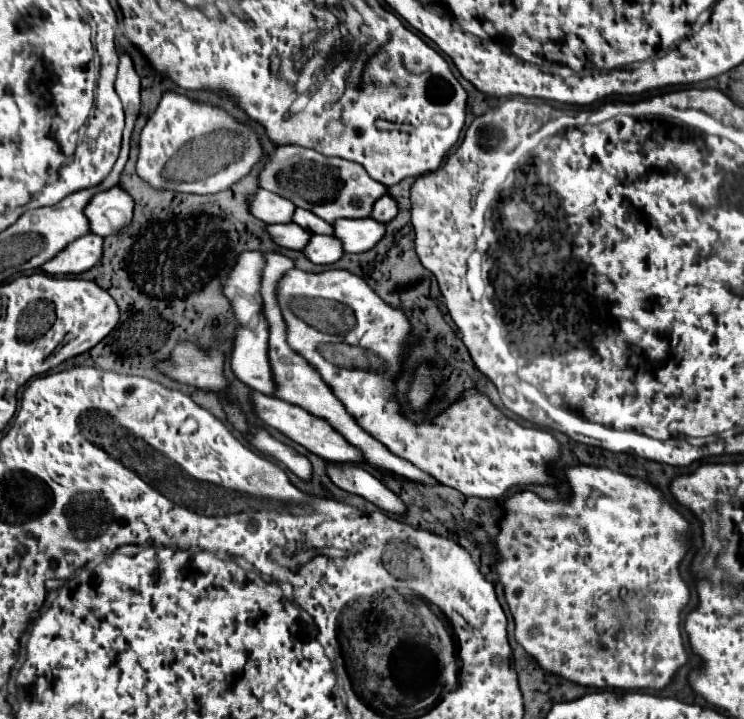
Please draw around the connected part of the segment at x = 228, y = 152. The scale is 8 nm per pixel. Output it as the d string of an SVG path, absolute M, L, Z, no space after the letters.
M164 91L158 109L140 135L138 175L156 189L212 195L238 183L264 159L258 133L242 125L226 109L194 101L176 91Z

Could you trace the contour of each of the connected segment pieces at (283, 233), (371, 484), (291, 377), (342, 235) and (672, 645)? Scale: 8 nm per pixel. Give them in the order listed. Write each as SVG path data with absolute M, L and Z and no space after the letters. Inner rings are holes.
M298 223L270 225L268 233L274 239L274 243L294 251L302 251L306 247L306 241L310 241L310 233L306 233L306 229L302 229Z
M328 467L328 475L340 489L362 495L364 499L374 503L378 509L398 517L408 515L406 503L394 491L390 491L382 481L378 481L370 471L362 467L346 467L346 469Z
M266 253L266 269L264 269L264 277L262 277L262 297L264 297L264 313L266 319L270 323L270 365L272 365L272 373L278 385L278 399L284 399L288 403L300 405L306 411L310 411L316 417L326 419L336 431L340 431L354 447L358 447L364 455L364 463L372 469L388 469L392 473L404 475L412 481L430 481L430 485L440 485L438 481L434 481L434 477L430 477L428 473L422 473L416 465L410 465L410 461L402 461L402 457L394 457L394 453L390 453L390 449L384 449L384 445L380 441L374 441L374 437L370 437L370 433L366 433L358 421L350 419L350 415L346 413L346 407L342 405L342 401L338 401L338 397L334 397L334 391L326 385L326 381L322 381L322 377L316 373L314 367L310 367L310 363L304 357L298 357L298 353L294 353L294 349L290 349L288 341L286 341L286 321L282 321L282 309L278 309L278 297L274 297L274 285L282 279L282 273L294 269L294 261L286 255L280 253Z
M372 217L338 219L334 223L334 235L342 241L346 253L364 253L370 251L386 235L386 225L374 221Z
M570 467L566 469L566 477L572 485L574 497L568 503L562 501L542 501L534 493L516 493L514 497L506 499L504 509L506 517L500 523L500 535L496 537L496 547L502 559L498 561L498 575L500 583L506 591L506 601L510 605L514 623L516 623L516 641L540 663L542 669L548 673L556 673L568 681L574 681L578 685L586 687L610 687L610 689L662 689L670 683L674 673L688 661L686 649L680 635L680 611L688 603L688 587L684 579L680 577L678 565L688 549L688 521L674 511L664 495L654 489L652 485L646 485L640 479L610 471L606 467Z

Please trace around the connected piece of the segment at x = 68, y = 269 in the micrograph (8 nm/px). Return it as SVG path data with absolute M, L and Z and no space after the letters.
M84 235L62 249L52 261L46 261L42 269L50 275L80 275L90 271L102 261L104 239L98 235Z

